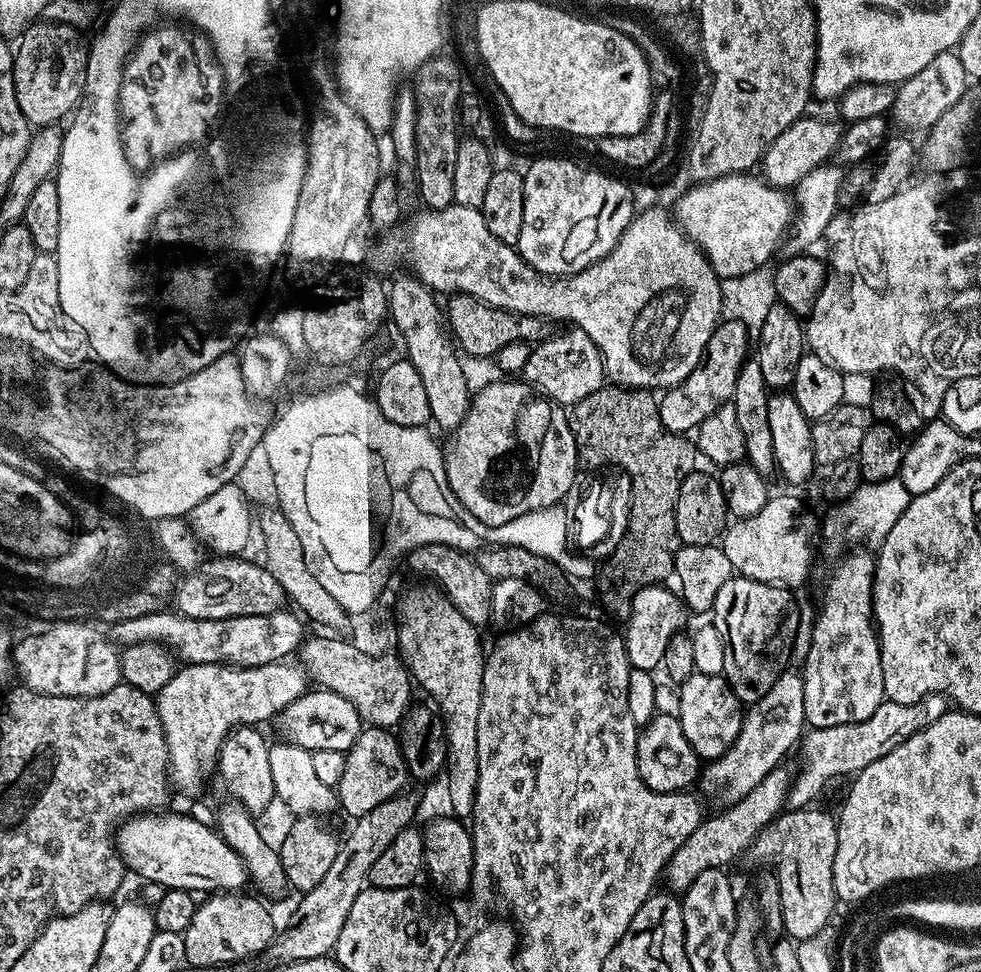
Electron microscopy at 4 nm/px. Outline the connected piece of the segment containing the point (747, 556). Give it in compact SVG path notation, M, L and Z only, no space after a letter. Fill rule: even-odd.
M773 495L758 514L733 519L725 527L722 547L726 558L730 558L733 573L763 584L779 584L781 588L796 590L808 576L808 566L812 562L812 535L815 537L817 532L817 518L815 520L804 509L798 497Z

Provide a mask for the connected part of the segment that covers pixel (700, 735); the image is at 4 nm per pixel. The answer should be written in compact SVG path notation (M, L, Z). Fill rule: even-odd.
M694 671L679 685L680 712L678 719L682 726L682 734L686 734L686 742L700 757L701 761L711 762L723 754L736 738L740 731L742 712L732 687L723 675L711 676L710 674Z

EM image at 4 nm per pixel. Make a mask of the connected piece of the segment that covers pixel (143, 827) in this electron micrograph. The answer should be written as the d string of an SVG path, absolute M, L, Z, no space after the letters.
M172 812L169 816L160 815L164 814L136 814L119 825L114 836L116 851L131 871L133 868L134 871L140 872L141 878L152 884L161 884L160 888L164 890L187 889L192 894L212 894L217 890L225 893L243 889L240 887L246 884L244 866L216 828L202 826L202 822L194 822L194 818L187 814L180 813L179 816L178 813Z

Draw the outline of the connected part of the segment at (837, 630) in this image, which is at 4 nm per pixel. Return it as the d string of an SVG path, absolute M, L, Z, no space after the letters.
M864 596L864 600L856 600L856 608L840 608L840 603L836 600L828 602L826 612L815 613L813 622L813 634L810 638L809 653L806 654L802 661L802 677L804 680L805 690L805 718L811 727L825 728L826 726L838 726L839 724L849 724L850 722L862 722L866 718L870 718L870 714L874 714L874 710L878 710L880 704L885 703L884 679L882 678L882 658L880 657L880 641L878 639L878 629L874 623L872 615L872 596Z

